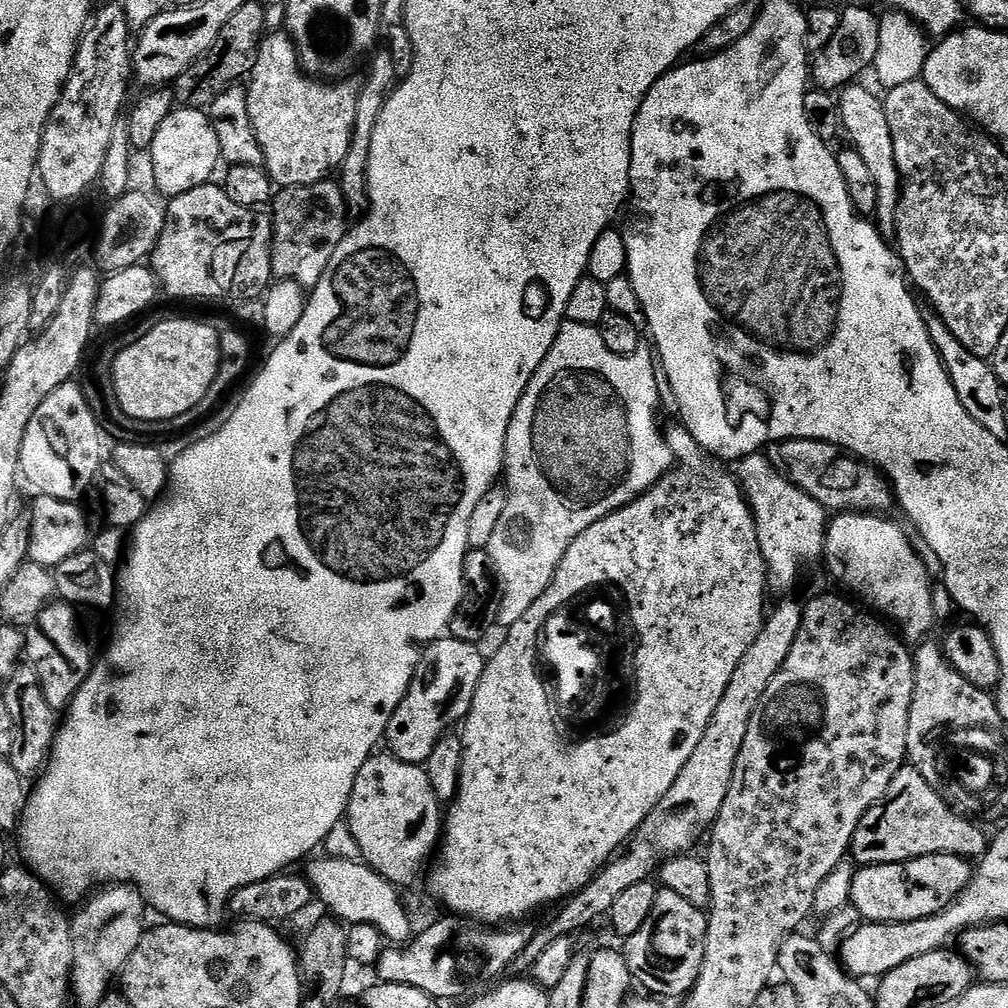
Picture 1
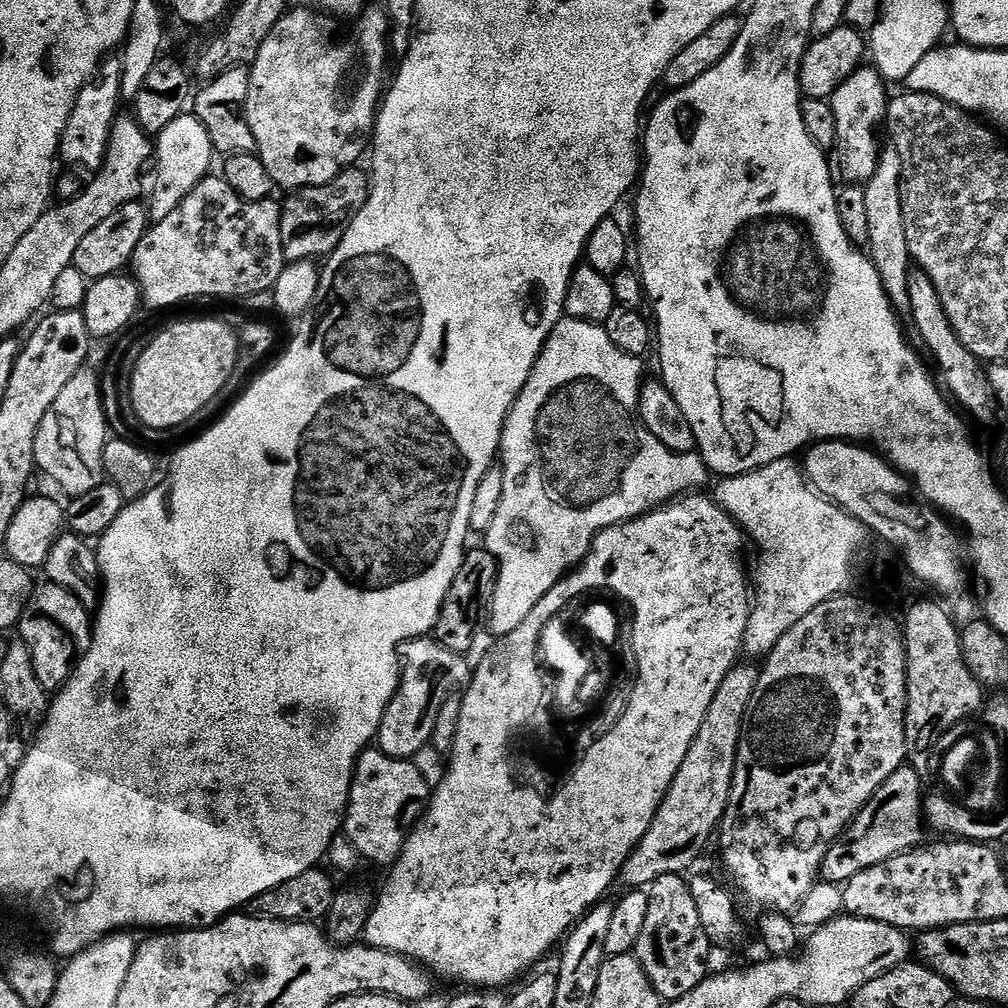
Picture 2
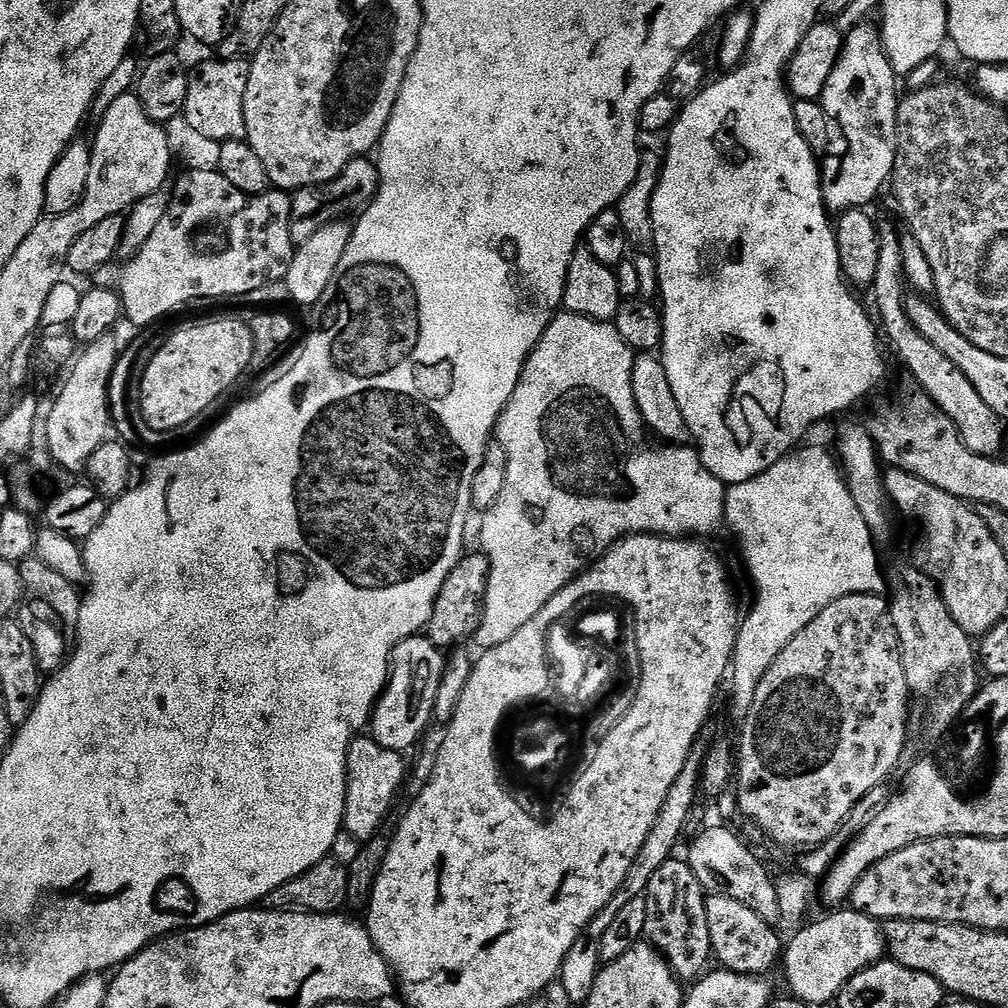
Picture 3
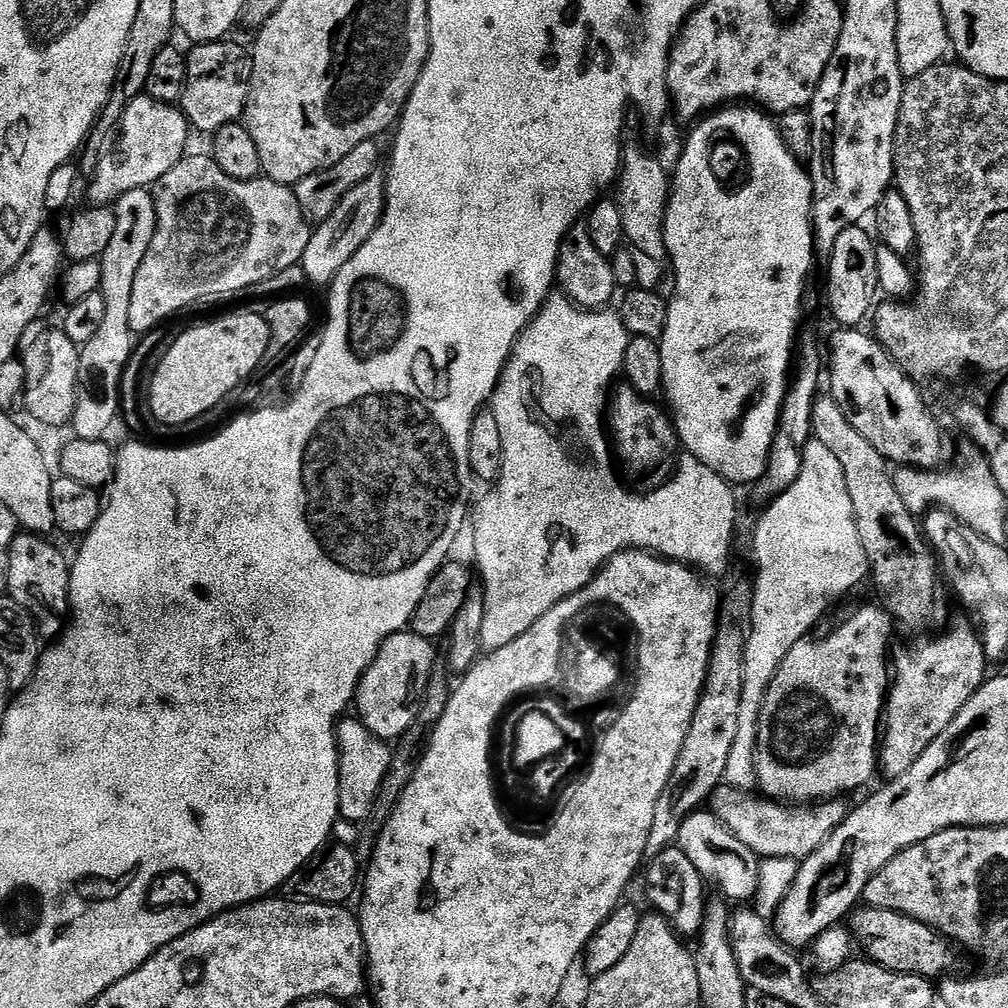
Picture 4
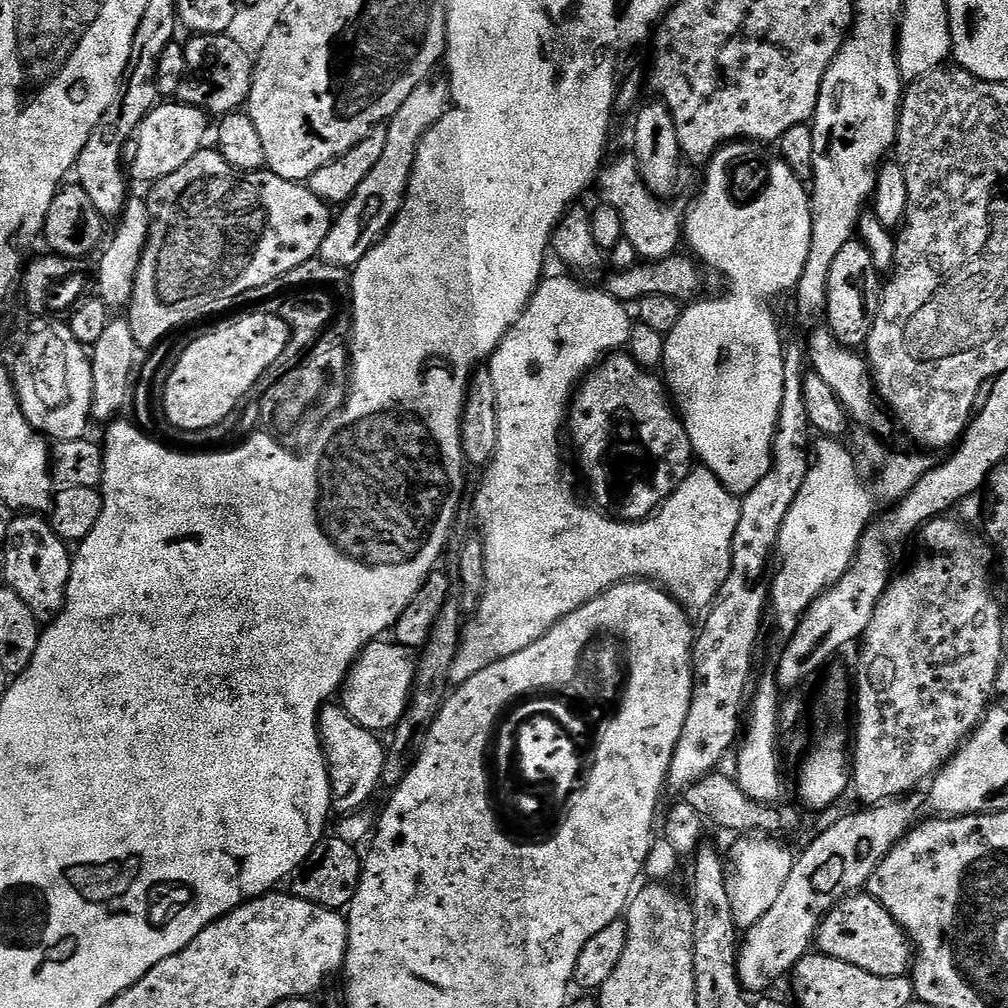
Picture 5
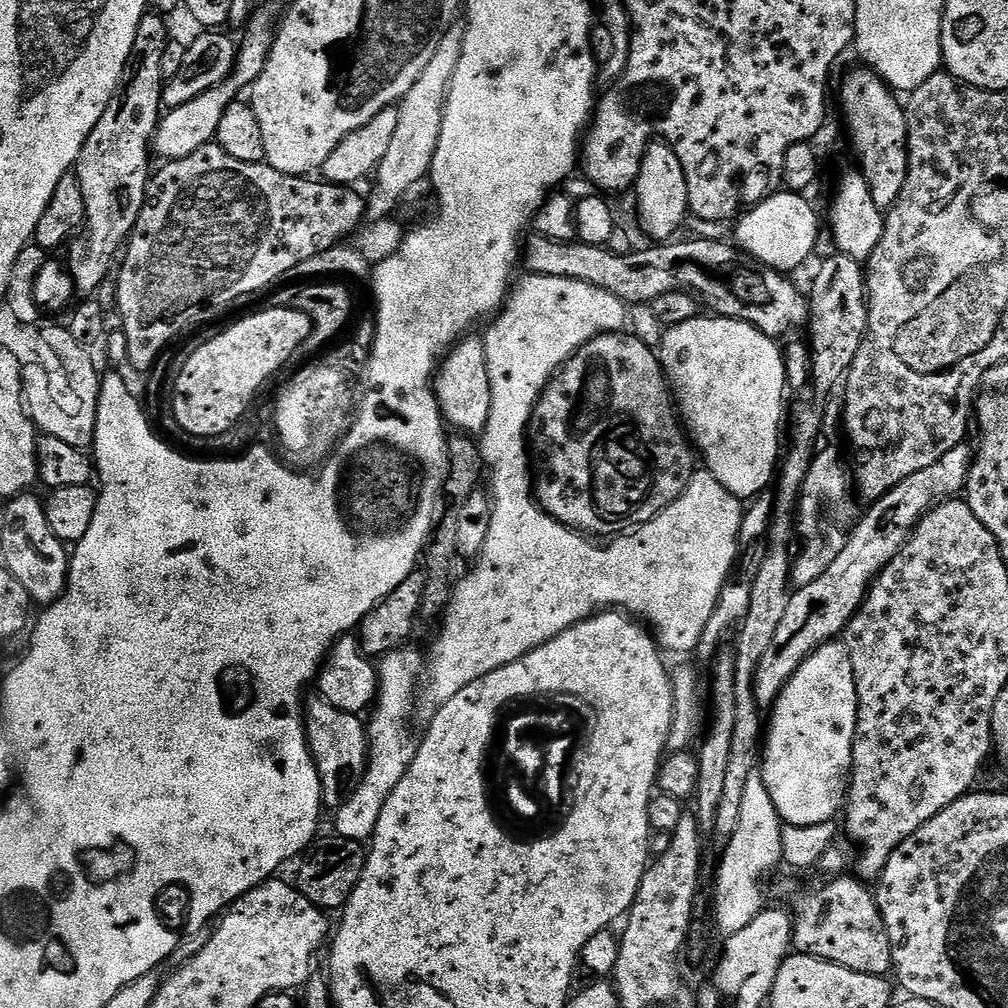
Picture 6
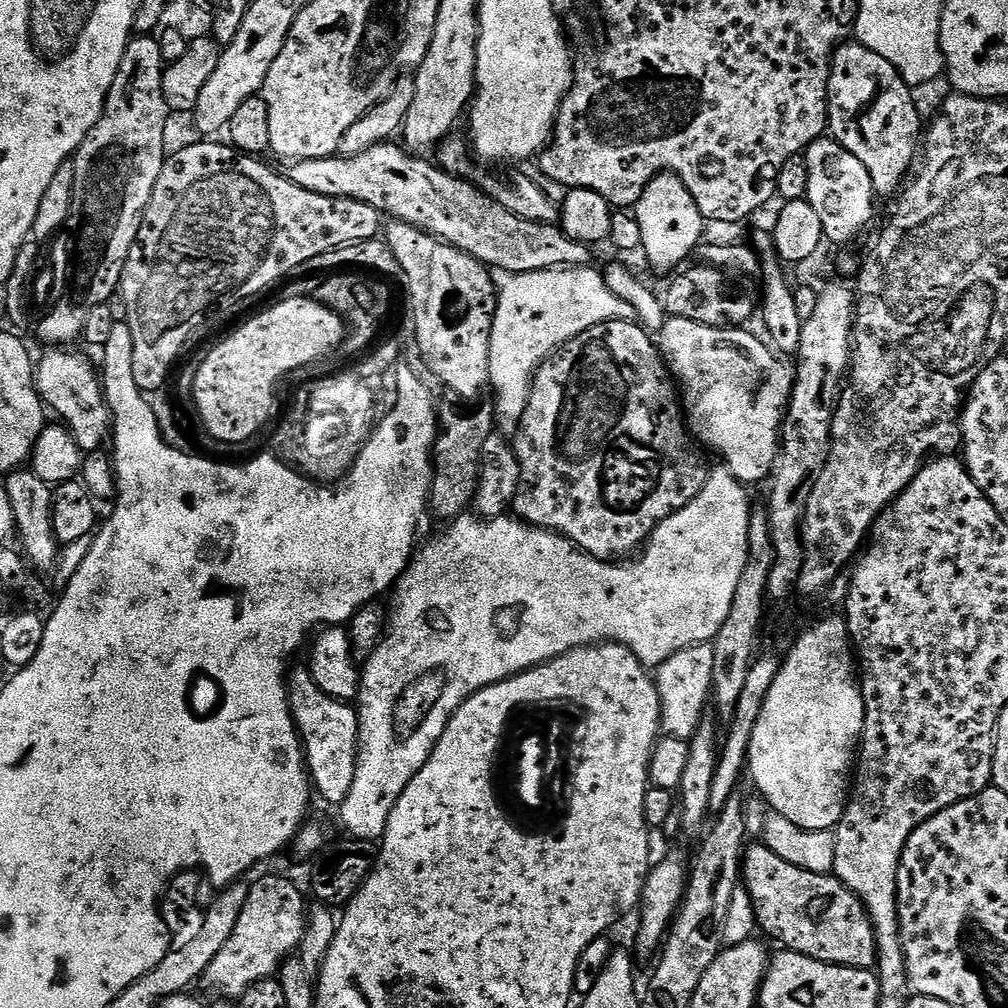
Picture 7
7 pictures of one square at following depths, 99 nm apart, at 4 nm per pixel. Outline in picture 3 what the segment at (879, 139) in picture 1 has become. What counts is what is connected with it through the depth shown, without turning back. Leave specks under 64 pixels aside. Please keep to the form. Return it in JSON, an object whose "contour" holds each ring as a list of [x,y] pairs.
{"contour":[[[883,223],[879,225],[879,230],[878,268],[874,270],[874,282],[870,285],[870,293],[872,292],[871,307],[874,312],[876,307],[875,315],[878,317],[887,347],[889,344],[893,354],[908,367],[909,374],[916,379],[915,387],[925,392],[940,407],[942,414],[946,414],[946,418],[950,418],[950,422],[958,426],[958,434],[962,442],[966,442],[966,450],[979,456],[999,457],[1000,447],[1004,444],[1005,424],[1000,421],[998,414],[994,414],[994,410],[990,410],[990,406],[986,406],[986,402],[982,402],[978,390],[970,386],[970,378],[966,378],[966,374],[962,374],[962,370],[958,370],[954,362],[949,362],[932,343],[926,342],[926,338],[918,334],[918,326],[910,322],[910,314],[906,314],[904,305],[906,281],[902,266],[901,233],[895,232],[890,225]]]}

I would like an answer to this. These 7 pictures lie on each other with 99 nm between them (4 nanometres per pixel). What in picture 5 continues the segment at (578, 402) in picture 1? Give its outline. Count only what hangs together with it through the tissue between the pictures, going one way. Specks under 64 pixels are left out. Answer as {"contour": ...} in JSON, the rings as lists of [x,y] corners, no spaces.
{"contour":[[[548,274],[541,279],[536,286],[536,292],[533,293],[524,308],[524,312],[512,323],[512,328],[502,338],[496,349],[492,351],[486,364],[488,377],[494,382],[494,398],[498,410],[498,450],[496,458],[487,469],[487,472],[489,471],[488,477],[480,484],[480,488],[484,492],[478,493],[476,496],[476,508],[480,511],[480,524],[484,527],[482,541],[485,550],[486,580],[484,592],[479,596],[479,604],[471,613],[467,623],[463,625],[460,634],[460,649],[454,658],[451,678],[451,683],[456,686],[467,682],[471,676],[478,674],[478,670],[486,670],[486,666],[490,666],[510,654],[518,654],[518,650],[526,650],[526,646],[538,642],[538,638],[542,638],[542,634],[549,632],[566,614],[570,614],[586,602],[593,600],[598,594],[605,592],[607,588],[613,588],[614,585],[620,584],[624,580],[643,578],[649,582],[655,582],[669,592],[689,613],[700,612],[699,614],[704,614],[707,613],[708,607],[714,602],[722,582],[726,582],[726,574],[730,574],[732,543],[734,542],[734,529],[738,527],[740,500],[733,496],[731,492],[727,492],[720,479],[709,468],[693,467],[688,477],[674,489],[672,495],[652,515],[645,516],[644,519],[635,522],[613,518],[601,511],[599,507],[593,506],[591,503],[589,503],[590,505],[583,504],[580,501],[580,496],[576,493],[575,486],[572,485],[572,472],[564,465],[564,444],[560,441],[560,432],[562,436],[568,419],[568,406],[573,392],[576,391],[577,384],[605,356],[623,349],[629,343],[634,320],[630,312],[630,317],[628,317],[628,312],[624,309],[627,307],[621,301],[615,300],[607,290],[595,292],[594,289],[587,288],[586,285],[579,284],[576,280],[571,280],[571,278],[576,279],[571,275],[568,276],[551,276],[551,274]]]}

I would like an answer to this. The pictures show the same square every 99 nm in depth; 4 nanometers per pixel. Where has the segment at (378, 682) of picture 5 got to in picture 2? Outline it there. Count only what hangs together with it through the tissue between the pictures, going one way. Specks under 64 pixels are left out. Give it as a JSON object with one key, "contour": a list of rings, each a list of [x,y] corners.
{"contour":[[[434,638],[408,640],[400,645],[399,653],[402,661],[400,685],[395,698],[384,711],[378,733],[378,747],[395,760],[406,760],[416,758],[424,747],[427,749],[431,745],[440,707],[445,699],[453,695],[454,689],[463,689],[469,683],[470,664],[468,668],[464,661],[467,659],[463,655],[446,650],[446,646]]]}

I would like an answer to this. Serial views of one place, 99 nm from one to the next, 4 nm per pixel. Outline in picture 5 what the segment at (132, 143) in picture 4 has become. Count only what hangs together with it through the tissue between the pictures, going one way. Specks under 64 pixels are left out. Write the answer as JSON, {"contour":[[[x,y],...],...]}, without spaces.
{"contour":[[[173,102],[173,104],[157,103],[151,108],[140,122],[138,131],[135,133],[136,157],[132,160],[133,181],[149,180],[155,182],[163,176],[174,174],[174,170],[185,166],[194,158],[194,154],[205,147],[204,139],[209,139],[209,117],[201,108],[192,108],[188,104]]]}

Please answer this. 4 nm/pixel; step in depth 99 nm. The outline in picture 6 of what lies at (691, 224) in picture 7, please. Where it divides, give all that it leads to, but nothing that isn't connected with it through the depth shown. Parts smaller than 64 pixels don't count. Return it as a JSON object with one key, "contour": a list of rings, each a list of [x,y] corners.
{"contour":[[[663,142],[649,143],[640,163],[640,173],[634,185],[636,192],[636,208],[640,211],[640,220],[644,228],[653,236],[653,241],[668,242],[677,235],[684,215],[689,215],[688,183],[682,170],[682,162],[678,154],[669,144]]]}

